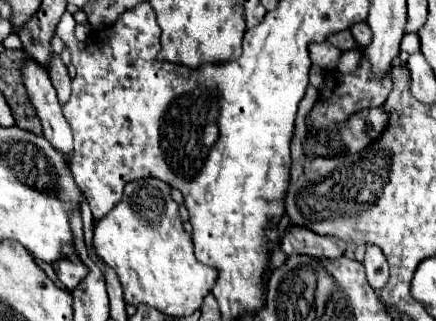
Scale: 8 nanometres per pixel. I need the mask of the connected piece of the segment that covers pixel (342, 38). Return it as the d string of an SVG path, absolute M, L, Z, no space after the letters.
M347 29L347 31L341 31L341 33L335 33L335 35L333 35L333 37L329 37L327 41L329 41L329 43L333 43L333 45L337 45L341 51L357 49L357 43L355 43L353 35L349 33L349 29Z

